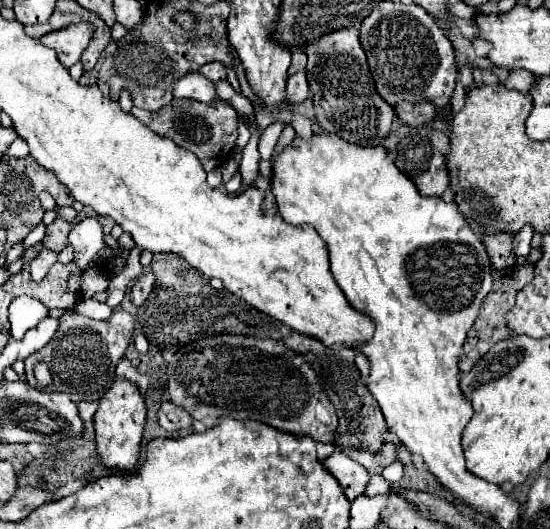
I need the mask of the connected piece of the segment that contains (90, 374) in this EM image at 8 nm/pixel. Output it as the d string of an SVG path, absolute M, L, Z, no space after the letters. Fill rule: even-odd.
M125 310L114 312L110 319L102 321L82 317L82 315L66 315L60 319L60 329L52 337L50 345L30 355L26 363L26 381L30 387L38 387L34 379L34 363L46 361L52 373L52 385L48 391L62 391L72 397L72 401L98 401L114 383L114 369L118 361L124 357L126 347L130 345L134 333L134 319ZM92 323L92 325L90 325ZM56 343L56 345L54 345Z

